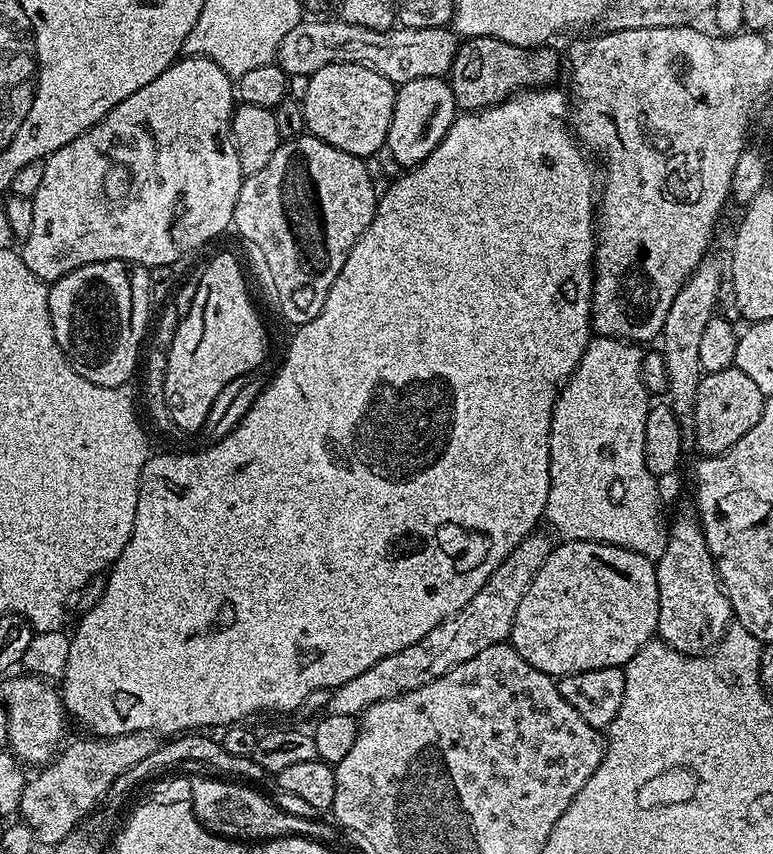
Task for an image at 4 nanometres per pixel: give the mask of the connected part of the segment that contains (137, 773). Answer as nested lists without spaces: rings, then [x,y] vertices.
[[[193,730],[183,734],[173,735],[168,740],[157,745],[154,754],[149,754],[147,758],[142,758],[142,762],[137,762],[135,766],[130,766],[130,770],[126,770],[126,774],[118,774],[118,778],[114,782],[111,795],[124,796],[131,790],[135,784],[140,784],[143,780],[152,780],[155,776],[164,776],[167,772],[172,772],[175,768],[180,768],[183,764],[205,764],[208,769],[216,774],[223,774],[228,778],[235,778],[240,782],[260,782],[256,780],[265,779],[266,774],[262,770],[262,766],[258,766],[258,762],[254,762],[251,756],[246,758],[238,758],[235,754],[230,754],[220,745],[219,739],[213,738],[211,735],[201,734],[199,731]]]

